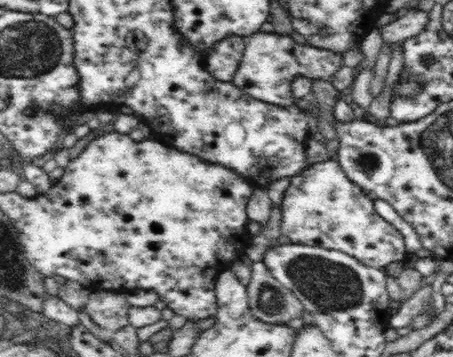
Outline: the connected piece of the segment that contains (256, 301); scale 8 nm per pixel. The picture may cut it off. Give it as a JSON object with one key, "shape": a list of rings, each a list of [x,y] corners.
{"shape":[[[262,261],[253,262],[246,291],[252,316],[268,324],[285,325],[300,318],[305,310],[298,297],[278,282]]]}

